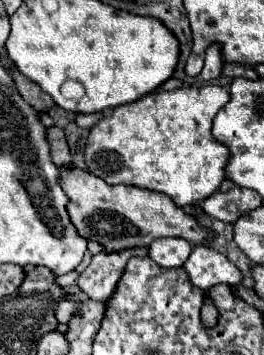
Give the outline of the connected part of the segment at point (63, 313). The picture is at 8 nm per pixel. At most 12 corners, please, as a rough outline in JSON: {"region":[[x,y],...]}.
{"region":[[59,300],[55,306],[57,322],[71,318],[75,304]]}

